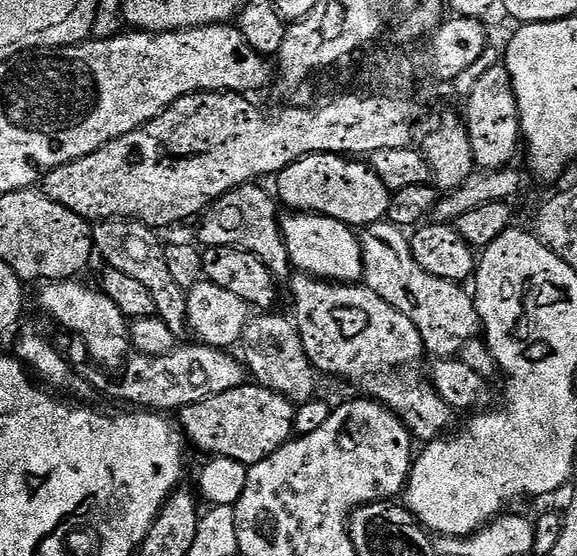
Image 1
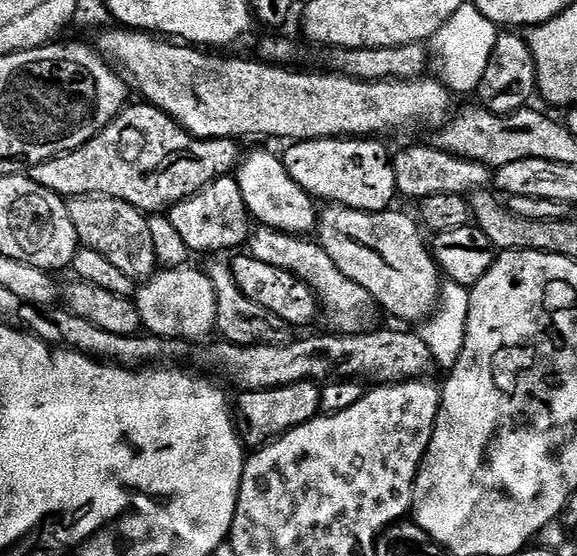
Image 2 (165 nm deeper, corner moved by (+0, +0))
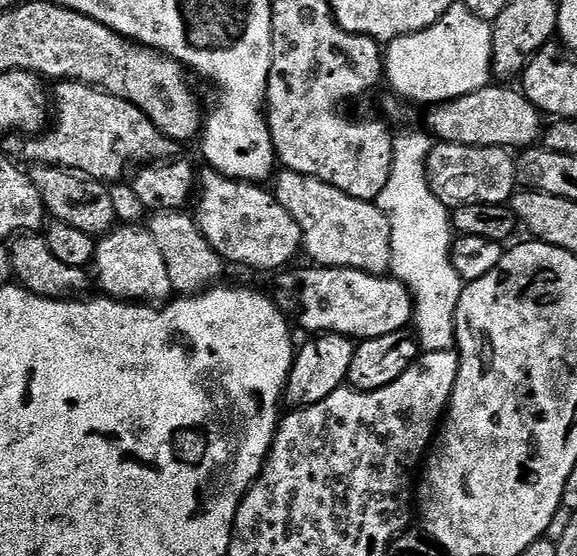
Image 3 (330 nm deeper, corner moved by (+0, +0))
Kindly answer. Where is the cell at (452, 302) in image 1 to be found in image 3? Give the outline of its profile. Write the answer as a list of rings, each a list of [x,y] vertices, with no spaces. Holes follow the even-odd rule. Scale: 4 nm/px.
[[[287,170],[275,177],[275,184],[277,202],[301,228],[302,248],[305,253],[308,251],[312,259],[309,261],[326,268],[353,268],[375,276],[385,275],[391,269],[390,224],[375,202],[350,198],[350,194],[342,194],[342,190],[318,178]]]

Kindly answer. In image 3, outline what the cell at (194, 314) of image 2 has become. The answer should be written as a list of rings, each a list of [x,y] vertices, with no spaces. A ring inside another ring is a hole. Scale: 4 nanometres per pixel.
[[[117,226],[99,237],[95,268],[100,279],[99,291],[109,298],[129,302],[164,302],[174,292],[162,252],[150,232],[140,226]]]

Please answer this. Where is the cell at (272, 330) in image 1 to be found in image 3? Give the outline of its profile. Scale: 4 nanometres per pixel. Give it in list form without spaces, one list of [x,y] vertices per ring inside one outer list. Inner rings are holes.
[[[181,211],[155,213],[150,219],[148,231],[162,252],[166,261],[166,268],[170,275],[170,282],[175,293],[181,295],[199,295],[208,288],[213,287],[224,268],[223,259],[217,254],[209,242],[200,233],[195,219]]]

